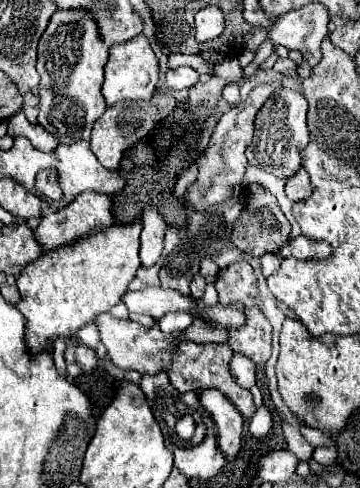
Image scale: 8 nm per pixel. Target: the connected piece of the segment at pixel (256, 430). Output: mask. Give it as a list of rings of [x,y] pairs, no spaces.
[[[260,405],[250,419],[250,433],[254,437],[264,437],[270,433],[270,429],[272,429],[272,413],[266,405]]]

